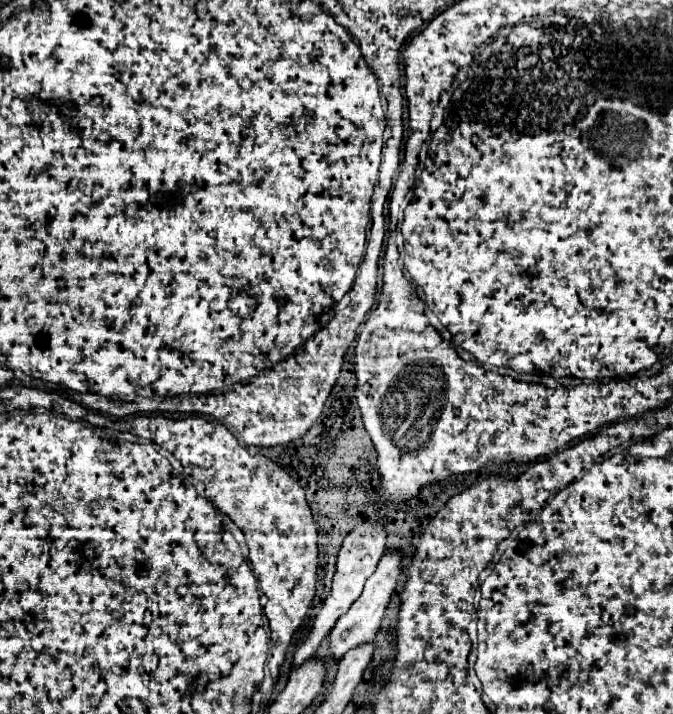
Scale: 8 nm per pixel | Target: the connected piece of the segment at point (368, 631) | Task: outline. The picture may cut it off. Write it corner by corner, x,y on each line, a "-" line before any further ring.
399,548
385,550
385,554
381,556
381,560
377,564
377,570
371,574
371,578
367,578
361,596
351,604
351,608
337,620
335,628
331,630
329,642
331,642
331,654
335,658
343,658
343,654
347,650
355,648
355,644
363,644
363,642
375,638
375,634
381,626
385,608
387,608
387,604
397,588
397,578
401,576
401,570
403,570
403,552

